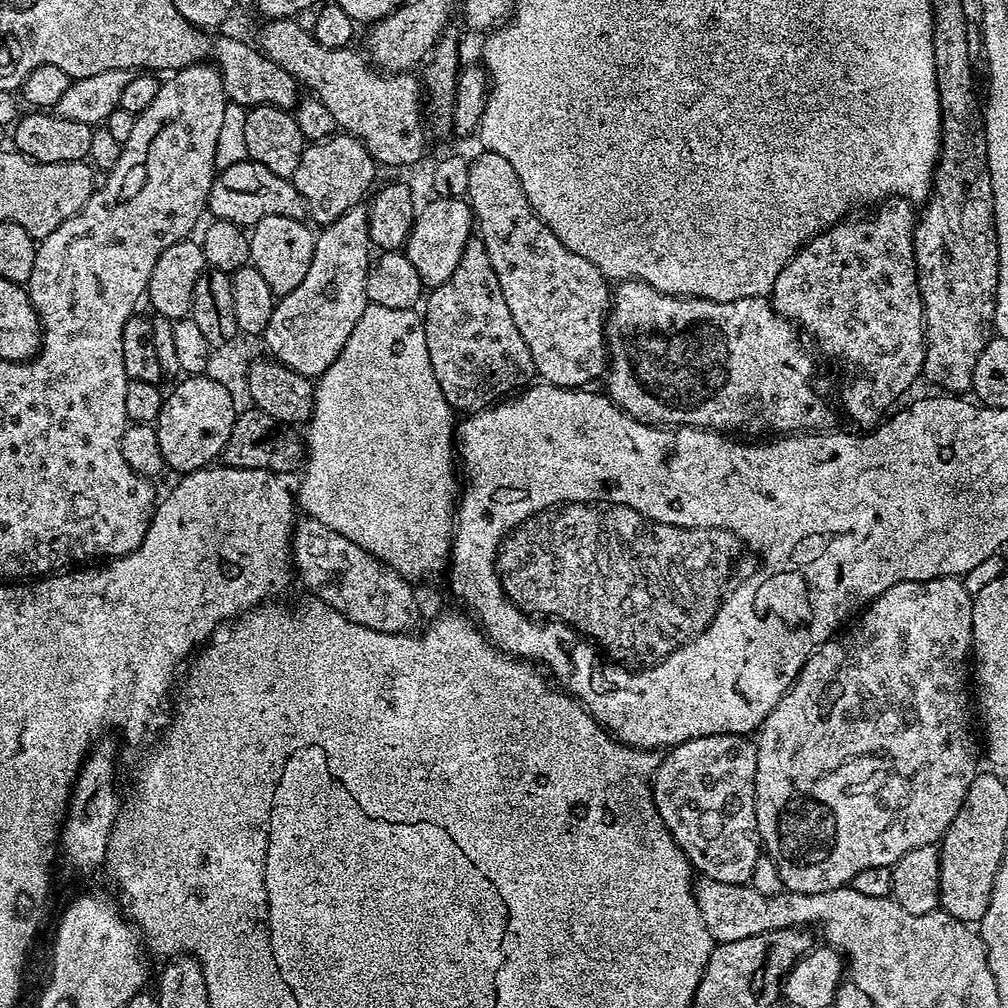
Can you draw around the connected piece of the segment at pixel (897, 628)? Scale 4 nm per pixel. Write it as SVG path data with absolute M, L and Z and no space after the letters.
M943 576L933 580L907 580L890 586L890 590L883 592L877 600L873 600L859 613L858 619L851 627L841 631L838 638L826 641L804 663L803 670L792 683L792 689L764 719L758 732L760 740L755 741L758 754L756 771L758 834L763 851L778 866L778 874L782 874L782 882L787 891L798 894L822 894L826 890L846 888L861 870L870 870L870 866L891 868L902 858L902 854L910 854L910 850L918 850L918 846L936 844L944 839L944 832L950 826L950 822L954 822L978 774L981 767L980 756L982 760L982 744L978 739L977 729L976 732L972 729L974 700L973 697L972 700L968 697L972 656L972 598L973 593L966 590L963 579L955 576Z

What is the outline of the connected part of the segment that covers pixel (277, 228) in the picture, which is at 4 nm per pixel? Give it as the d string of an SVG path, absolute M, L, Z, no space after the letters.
M267 216L251 225L248 242L251 267L256 268L262 278L266 278L270 290L277 297L290 294L290 290L294 290L294 286L306 278L306 270L310 270L310 258L314 258L316 245L316 236L311 230L305 221L285 216Z

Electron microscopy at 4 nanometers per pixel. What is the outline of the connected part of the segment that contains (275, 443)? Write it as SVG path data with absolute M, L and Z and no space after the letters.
M248 406L248 409L237 411L236 421L230 430L230 438L226 438L226 446L220 451L219 459L225 468L261 468L267 472L285 474L301 467L306 456L306 444L295 427L281 424L280 421L270 418L261 408Z

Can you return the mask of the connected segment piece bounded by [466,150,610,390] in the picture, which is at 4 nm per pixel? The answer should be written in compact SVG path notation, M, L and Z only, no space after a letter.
M480 150L476 157L471 157L468 173L470 182L466 199L472 207L478 239L486 246L486 254L490 254L494 274L498 274L498 286L502 286L502 295L510 309L510 318L514 318L518 334L522 334L526 346L530 346L536 376L543 383L577 390L591 385L588 383L599 376L601 379L608 368L604 326L610 312L609 281L600 273L598 266L594 266L594 262L586 262L582 254L574 254L562 246L558 234L554 234L554 230L538 218L522 190L522 182L518 182L518 174L514 174L514 166L510 166L502 154Z

